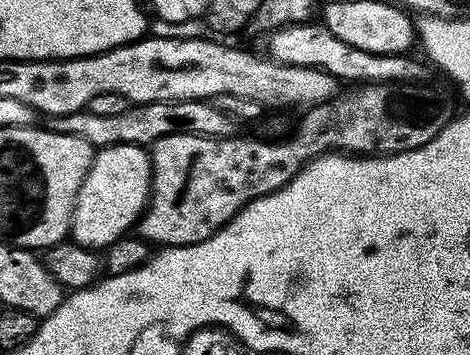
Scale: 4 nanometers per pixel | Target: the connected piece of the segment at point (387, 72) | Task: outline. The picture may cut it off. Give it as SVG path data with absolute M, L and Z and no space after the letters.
M302 24L299 26L285 26L268 35L268 57L275 62L282 62L288 66L310 66L316 70L326 70L345 84L364 84L366 82L412 82L420 83L425 74L426 63L416 62L404 54L376 54L363 52L363 48L351 48L344 40L339 40L324 24Z

